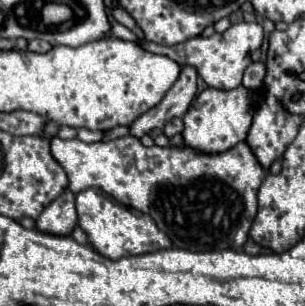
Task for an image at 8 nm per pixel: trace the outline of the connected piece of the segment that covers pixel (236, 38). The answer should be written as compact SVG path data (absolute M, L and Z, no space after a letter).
M235 23L225 33L213 33L211 37L193 37L179 45L159 45L159 43L143 43L143 47L151 53L167 55L179 65L193 65L199 77L213 89L233 89L241 85L243 71L251 63L251 51L259 49L263 43L263 27L259 23Z

